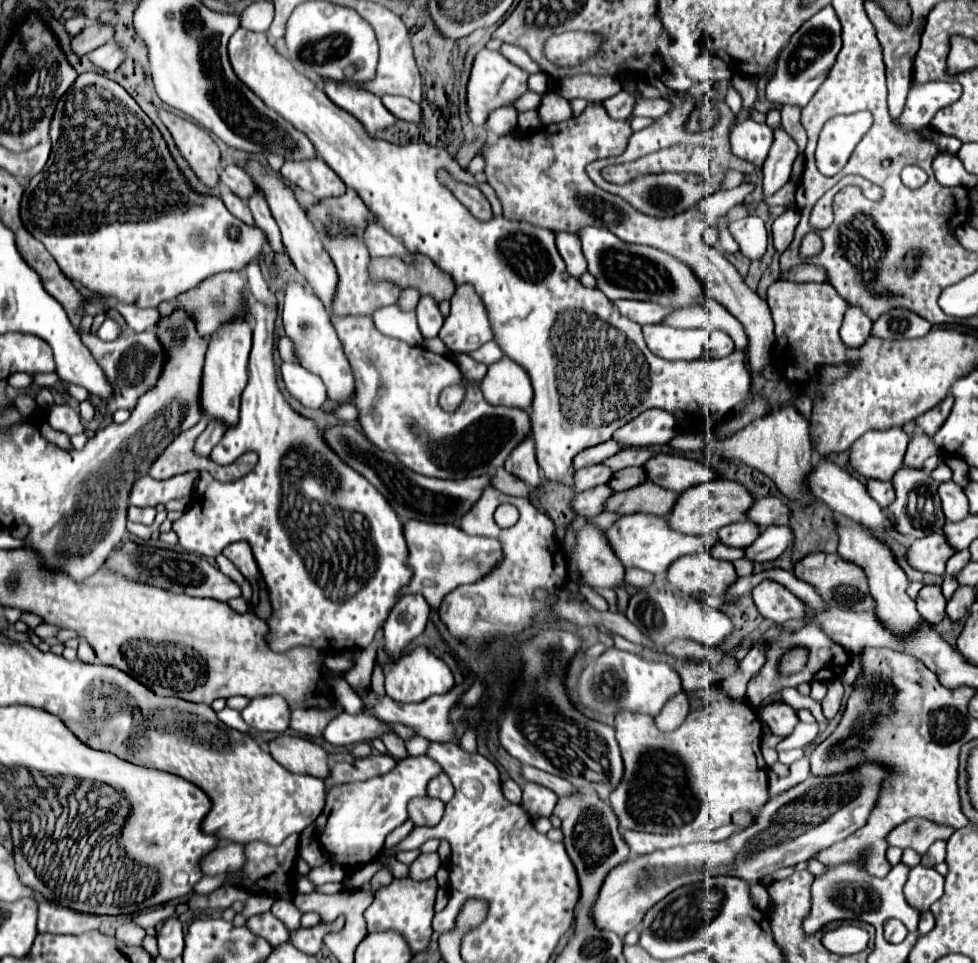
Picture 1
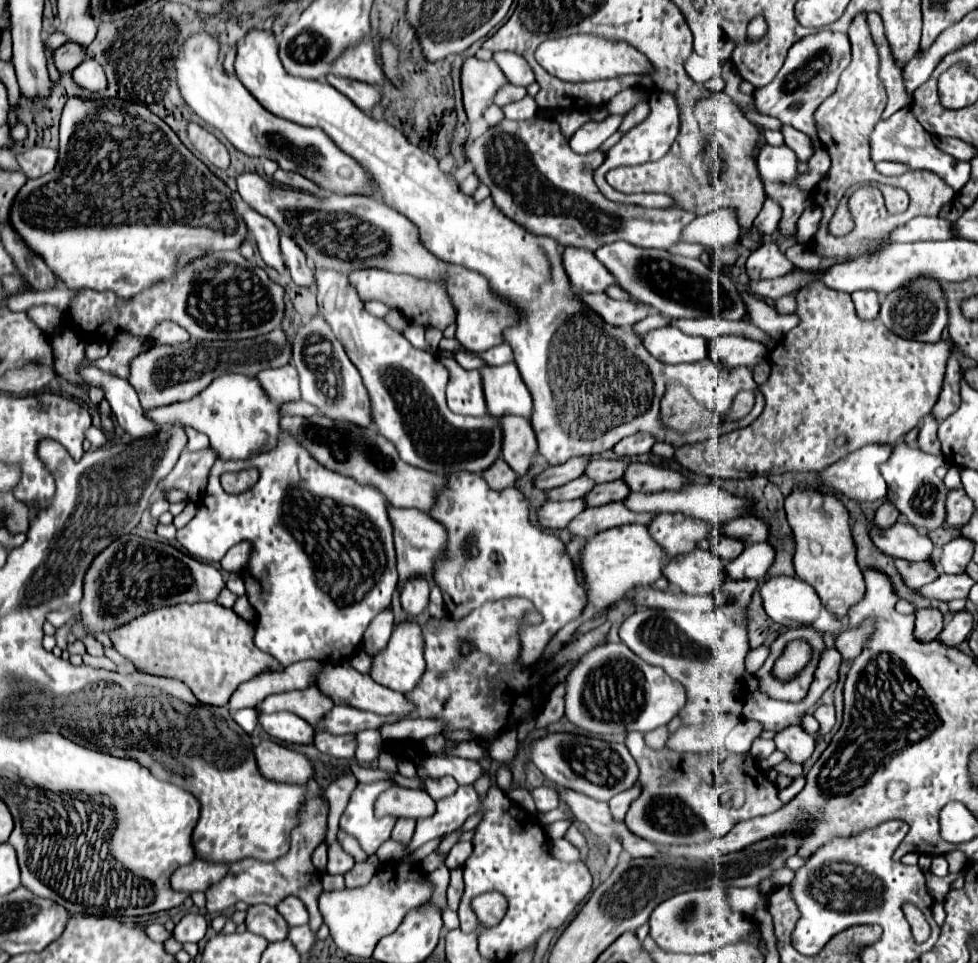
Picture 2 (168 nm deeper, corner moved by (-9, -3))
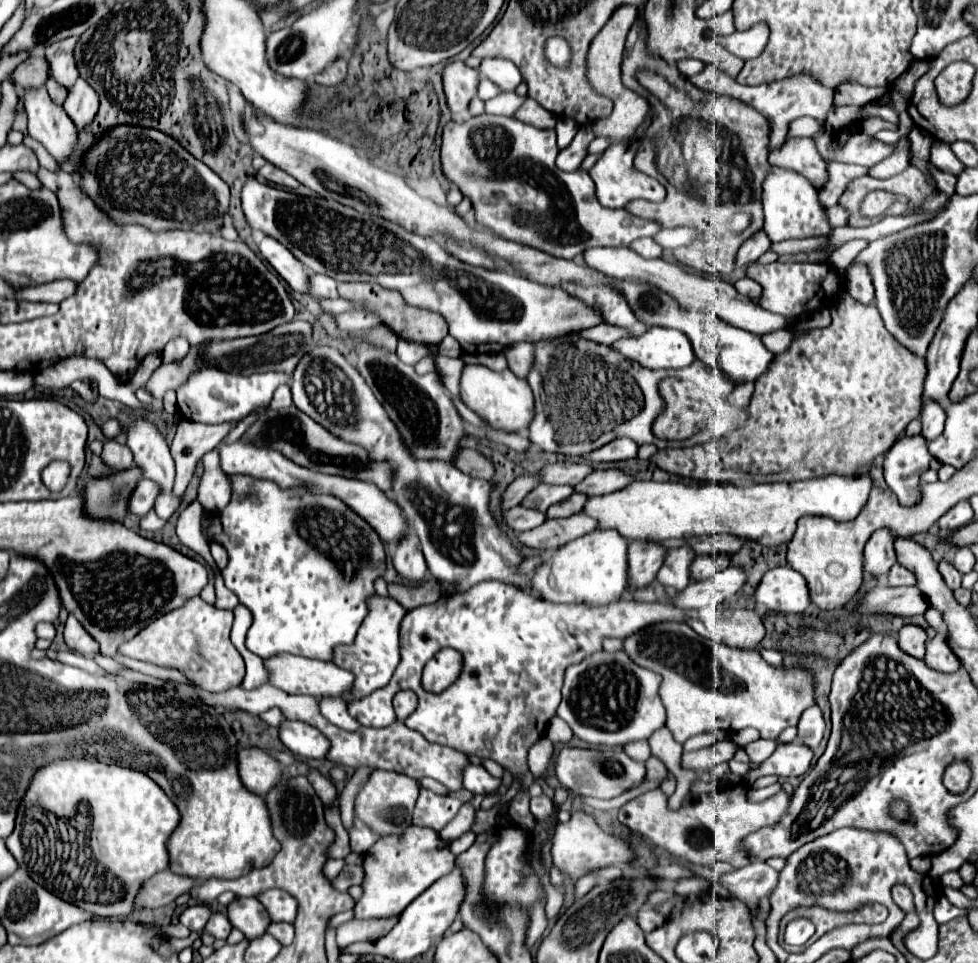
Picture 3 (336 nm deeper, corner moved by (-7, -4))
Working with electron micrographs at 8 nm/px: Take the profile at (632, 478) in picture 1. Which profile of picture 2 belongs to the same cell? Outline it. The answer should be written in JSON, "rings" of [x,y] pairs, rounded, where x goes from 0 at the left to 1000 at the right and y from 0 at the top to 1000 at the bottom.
{"rings":[[[631,497],[631,499],[608,504],[606,510],[598,514],[598,518],[600,518],[600,526],[610,526],[610,524],[619,524],[625,520],[637,520],[643,516],[643,512],[645,512],[643,504],[639,504],[639,499],[635,499],[635,497]]]}

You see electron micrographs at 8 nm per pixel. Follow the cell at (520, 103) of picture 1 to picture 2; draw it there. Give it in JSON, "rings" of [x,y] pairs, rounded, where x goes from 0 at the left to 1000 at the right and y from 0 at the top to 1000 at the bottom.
{"rings":[[[516,88],[514,92],[510,92],[510,97],[506,99],[506,107],[510,111],[516,111],[520,107],[527,107],[527,105],[533,105],[535,101],[539,99],[537,90],[527,90],[527,88]]]}

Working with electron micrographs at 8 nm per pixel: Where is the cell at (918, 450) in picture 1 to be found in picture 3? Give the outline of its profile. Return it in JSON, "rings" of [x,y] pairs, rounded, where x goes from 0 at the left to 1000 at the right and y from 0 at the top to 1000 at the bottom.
{"rings":[[[946,415],[944,426],[942,426],[942,440],[944,440],[944,449],[942,451],[948,455],[948,459],[956,457],[964,449],[966,428],[964,428],[960,417]]]}

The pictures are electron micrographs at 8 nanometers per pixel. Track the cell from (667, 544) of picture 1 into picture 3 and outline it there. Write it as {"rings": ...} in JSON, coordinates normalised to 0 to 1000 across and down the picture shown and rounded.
{"rings":[[[606,550],[604,555],[570,569],[565,575],[559,575],[543,596],[541,611],[553,621],[574,627],[598,625],[602,629],[617,629],[633,623],[643,604],[641,567],[643,563],[629,550]]]}

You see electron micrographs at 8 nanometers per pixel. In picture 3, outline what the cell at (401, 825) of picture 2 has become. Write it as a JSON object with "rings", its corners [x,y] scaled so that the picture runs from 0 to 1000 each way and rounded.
{"rings":[[[418,858],[410,868],[392,868],[371,889],[373,916],[371,930],[363,939],[363,953],[398,953],[410,949],[428,928],[433,928],[451,910],[465,899],[461,874],[453,872],[447,862]]]}

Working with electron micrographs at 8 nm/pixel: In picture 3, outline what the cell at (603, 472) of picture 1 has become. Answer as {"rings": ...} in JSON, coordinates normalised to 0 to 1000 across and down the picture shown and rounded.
{"rings":[[[551,503],[549,509],[543,509],[543,513],[539,513],[539,517],[533,521],[539,528],[557,532],[561,525],[582,517],[586,513],[584,505],[561,505],[561,503]]]}

